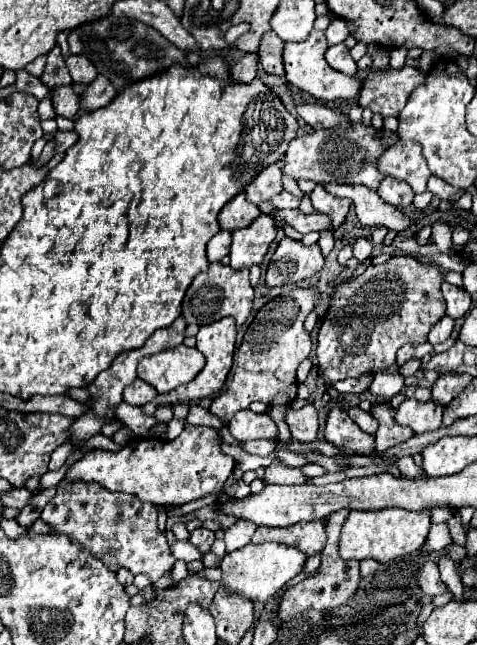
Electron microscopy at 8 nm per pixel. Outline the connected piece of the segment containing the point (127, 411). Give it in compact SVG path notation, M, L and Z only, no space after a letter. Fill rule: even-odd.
M125 401L117 407L117 417L121 421L125 421L125 425L139 437L145 437L147 431L157 423L155 417L147 417L141 413L141 407L133 407L133 405L127 405Z

